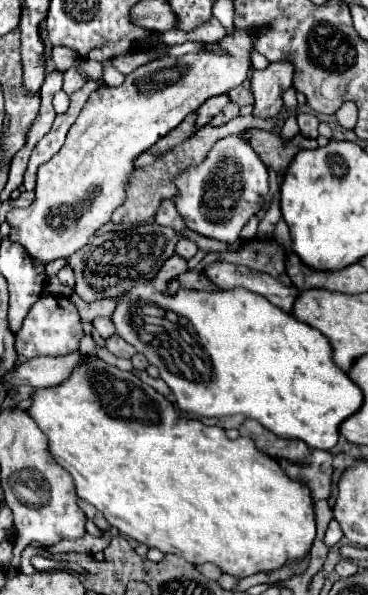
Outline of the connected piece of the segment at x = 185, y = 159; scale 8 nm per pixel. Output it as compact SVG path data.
M250 114L239 115L220 127L212 127L212 125L202 127L196 135L192 135L184 143L180 143L180 145L172 147L170 151L162 153L160 157L156 157L154 165L146 165L142 169L132 171L132 175L128 179L128 187L126 187L126 201L114 211L112 221L114 223L144 223L144 221L150 221L154 217L154 213L158 211L158 201L172 199L172 195L174 195L174 183L172 183L174 173L182 173L182 169L188 169L190 165L198 165L202 161L202 157L206 157L210 145L214 145L216 139L222 139L222 137L251 128L270 130L274 126L275 122L273 120L261 119Z

